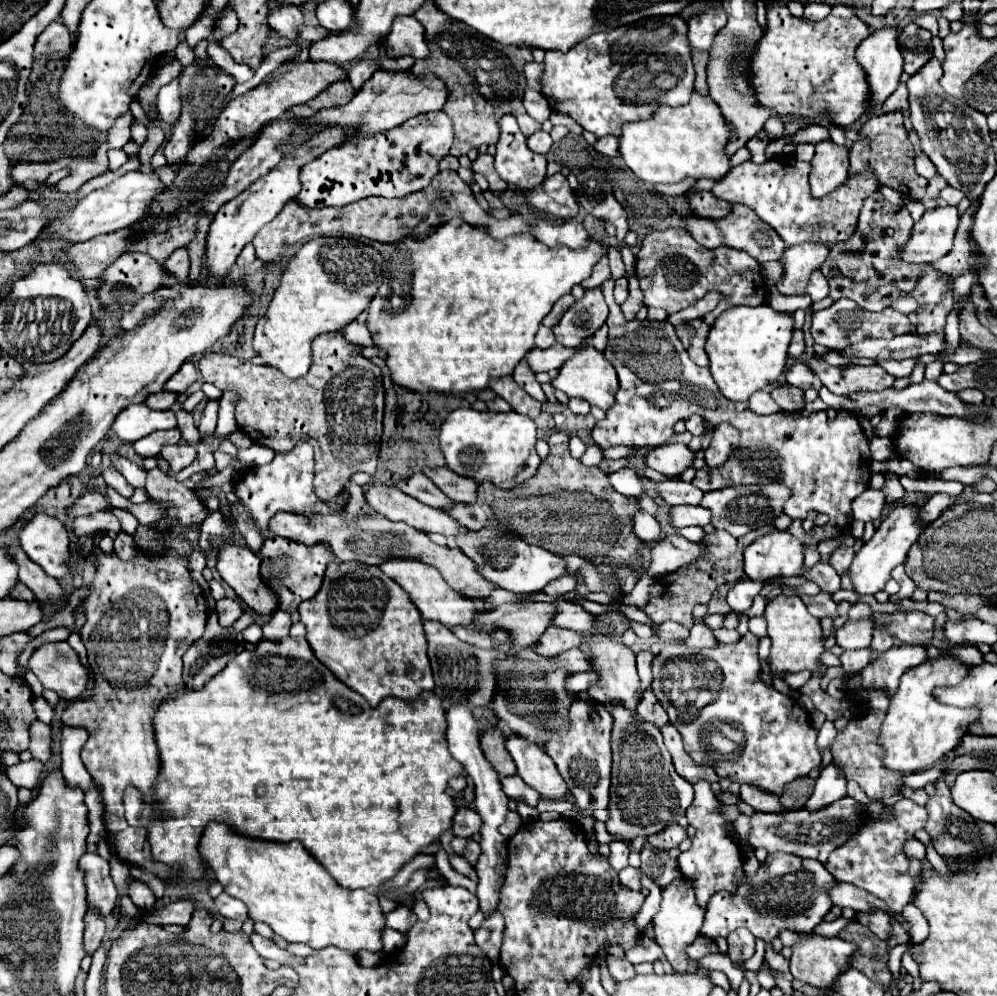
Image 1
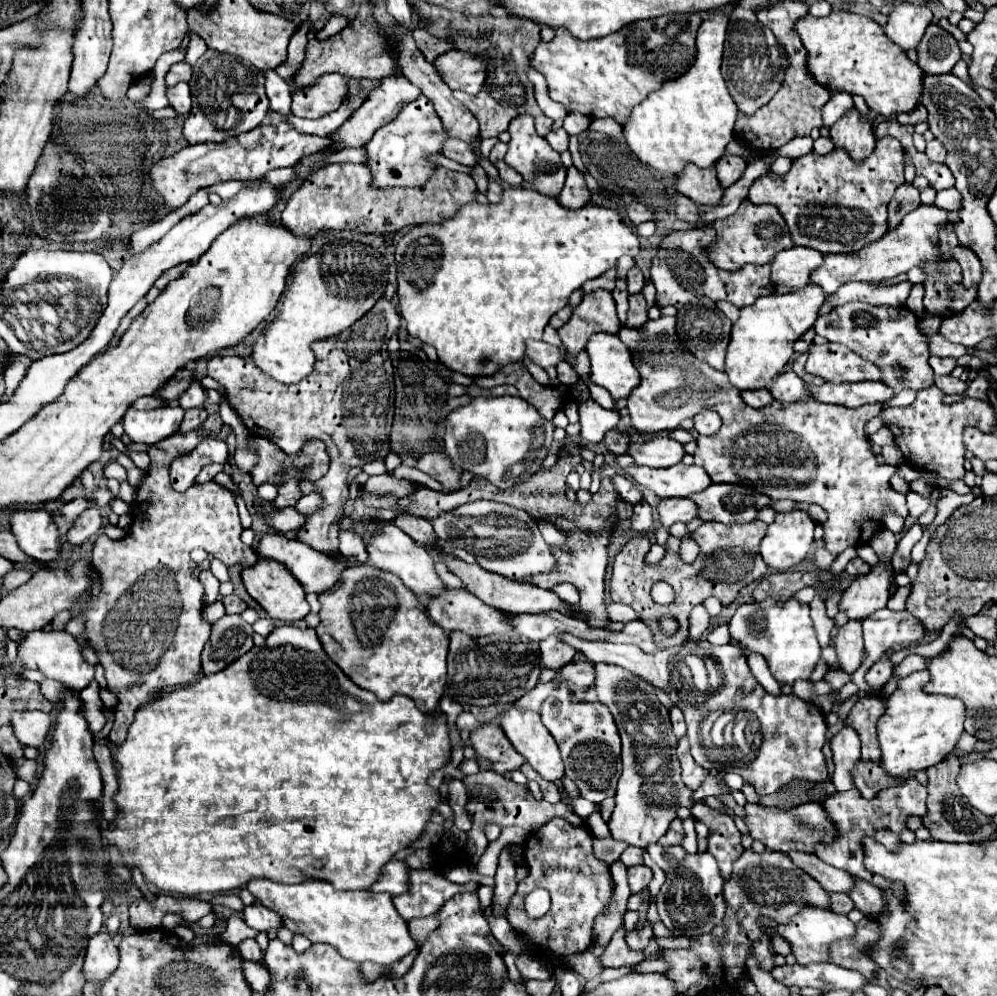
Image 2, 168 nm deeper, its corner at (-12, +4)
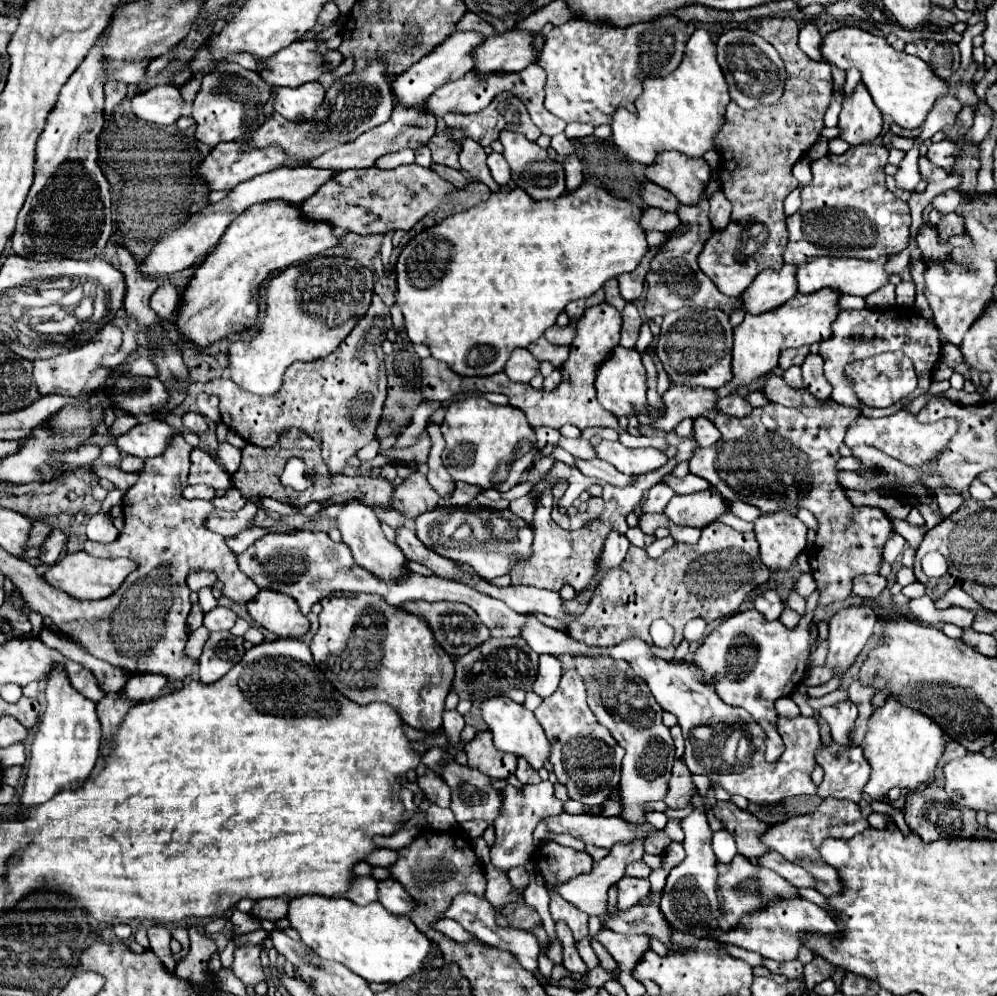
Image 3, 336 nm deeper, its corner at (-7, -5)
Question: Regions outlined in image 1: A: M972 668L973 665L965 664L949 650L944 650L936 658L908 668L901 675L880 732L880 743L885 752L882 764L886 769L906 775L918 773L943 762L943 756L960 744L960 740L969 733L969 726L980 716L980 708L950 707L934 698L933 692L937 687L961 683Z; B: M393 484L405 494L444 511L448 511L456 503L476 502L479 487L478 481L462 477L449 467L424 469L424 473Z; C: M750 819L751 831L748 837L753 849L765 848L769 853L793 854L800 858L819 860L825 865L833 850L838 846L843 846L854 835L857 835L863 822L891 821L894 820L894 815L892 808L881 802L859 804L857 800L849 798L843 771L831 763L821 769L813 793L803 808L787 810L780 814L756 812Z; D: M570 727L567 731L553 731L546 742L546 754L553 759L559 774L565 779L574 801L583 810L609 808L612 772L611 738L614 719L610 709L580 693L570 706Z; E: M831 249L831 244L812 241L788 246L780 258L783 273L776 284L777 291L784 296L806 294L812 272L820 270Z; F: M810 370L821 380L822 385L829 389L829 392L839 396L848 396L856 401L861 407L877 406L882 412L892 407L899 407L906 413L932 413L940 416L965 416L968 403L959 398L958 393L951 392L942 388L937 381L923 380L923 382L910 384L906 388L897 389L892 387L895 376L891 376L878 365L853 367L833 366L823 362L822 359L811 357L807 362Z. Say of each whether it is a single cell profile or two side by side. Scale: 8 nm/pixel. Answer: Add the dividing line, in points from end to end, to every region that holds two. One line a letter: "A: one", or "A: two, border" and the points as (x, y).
A: one
B: two, border (424, 472), (434, 484), (456, 502)
C: two, border (846, 796), (815, 811), (803, 807)
D: one
E: one
F: two, border (891, 387), (880, 391), (858, 391), (849, 396)

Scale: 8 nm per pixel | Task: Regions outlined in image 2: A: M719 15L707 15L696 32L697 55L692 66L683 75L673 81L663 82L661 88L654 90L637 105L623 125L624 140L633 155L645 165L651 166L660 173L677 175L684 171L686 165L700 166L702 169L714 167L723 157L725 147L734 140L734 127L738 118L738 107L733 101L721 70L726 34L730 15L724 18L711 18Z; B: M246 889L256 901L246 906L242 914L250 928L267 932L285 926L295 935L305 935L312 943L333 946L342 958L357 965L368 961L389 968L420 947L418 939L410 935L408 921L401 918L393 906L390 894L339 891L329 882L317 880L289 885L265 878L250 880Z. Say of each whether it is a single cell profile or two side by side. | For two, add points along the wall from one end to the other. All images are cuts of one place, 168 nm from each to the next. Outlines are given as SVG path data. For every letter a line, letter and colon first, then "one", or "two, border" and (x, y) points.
A: one
B: two, border (256, 902), (272, 909), (281, 918), (284, 925)

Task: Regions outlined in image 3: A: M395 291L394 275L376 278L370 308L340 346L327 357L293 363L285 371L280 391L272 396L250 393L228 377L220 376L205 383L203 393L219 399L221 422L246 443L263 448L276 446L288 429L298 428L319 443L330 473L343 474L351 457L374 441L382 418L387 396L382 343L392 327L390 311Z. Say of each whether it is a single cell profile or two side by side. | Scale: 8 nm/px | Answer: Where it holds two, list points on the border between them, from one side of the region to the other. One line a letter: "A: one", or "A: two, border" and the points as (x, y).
A: one

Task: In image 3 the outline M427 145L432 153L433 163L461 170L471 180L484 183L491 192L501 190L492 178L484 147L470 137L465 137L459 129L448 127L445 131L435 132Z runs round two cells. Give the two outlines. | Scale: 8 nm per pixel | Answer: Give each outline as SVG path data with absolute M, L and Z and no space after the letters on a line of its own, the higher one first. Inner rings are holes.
M448 127L445 131L435 132L427 144L431 153L433 163L461 170L458 155L460 151L459 141L464 138L464 133L459 129Z
M465 136L459 141L459 147L458 160L461 171L468 175L471 180L484 183L484 186L488 186L491 192L496 193L500 191L500 185L492 178L484 147L470 139L470 137Z

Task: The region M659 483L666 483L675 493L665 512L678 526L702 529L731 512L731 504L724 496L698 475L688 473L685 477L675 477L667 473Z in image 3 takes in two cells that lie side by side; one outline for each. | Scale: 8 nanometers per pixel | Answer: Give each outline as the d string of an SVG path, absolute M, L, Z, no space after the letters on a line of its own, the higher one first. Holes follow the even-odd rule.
M667 473L659 483L666 483L676 495L691 495L710 488L710 483L706 479L692 473L688 473L685 477L675 477L672 473Z
M710 486L691 495L674 495L665 507L666 515L676 525L702 529L731 512L731 504Z

